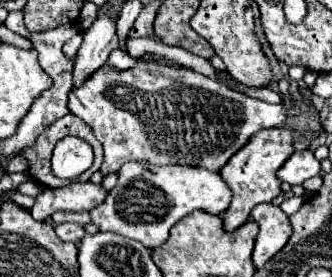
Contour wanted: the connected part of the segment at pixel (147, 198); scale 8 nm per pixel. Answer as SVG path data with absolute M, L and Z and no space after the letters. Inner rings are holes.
M125 163L119 169L119 181L109 191L107 199L91 209L91 221L101 231L111 231L129 239L137 239L147 249L155 249L167 241L169 229L187 213L201 209L213 215L221 215L231 201L231 189L219 177L207 169L189 165L151 165L151 163Z

